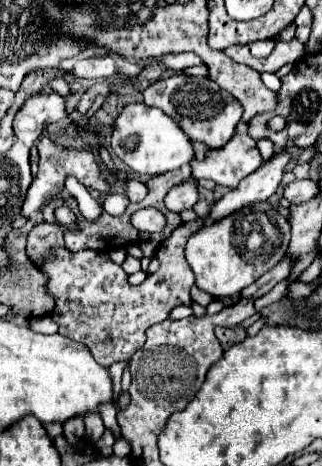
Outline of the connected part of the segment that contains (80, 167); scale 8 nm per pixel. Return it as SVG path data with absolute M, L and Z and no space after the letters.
M43 135L39 139L39 171L31 183L31 189L27 191L27 197L23 201L23 209L21 209L21 215L23 217L31 217L33 213L37 213L45 203L49 203L53 197L57 197L61 193L61 187L65 185L65 177L67 175L75 175L79 179L79 183L83 183L85 187L97 191L99 195L107 195L109 193L109 179L103 175L101 171L101 165L97 163L95 155L91 151L73 151L73 149L63 149L63 147L57 147L49 135Z

